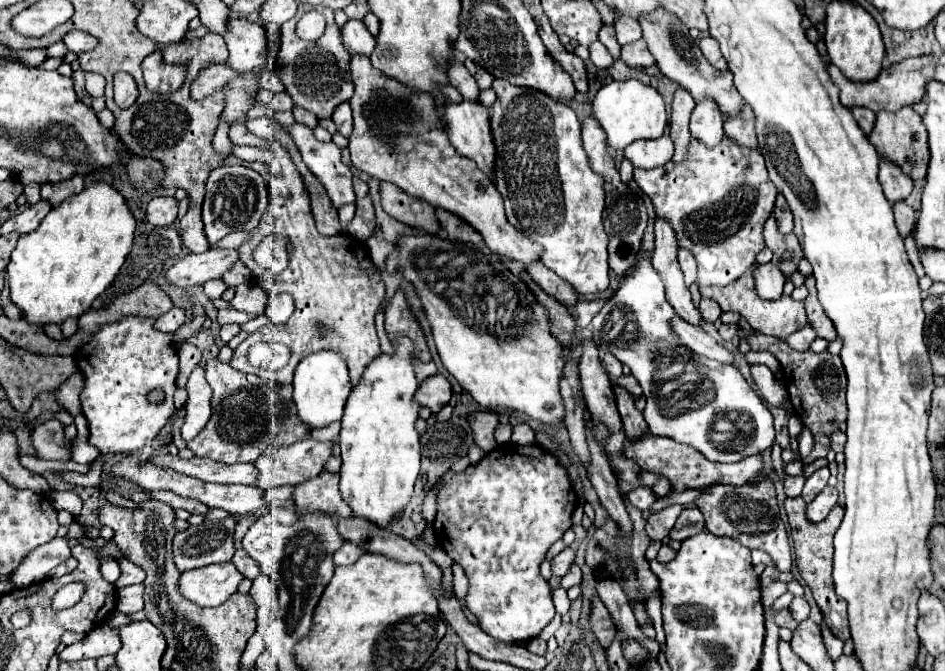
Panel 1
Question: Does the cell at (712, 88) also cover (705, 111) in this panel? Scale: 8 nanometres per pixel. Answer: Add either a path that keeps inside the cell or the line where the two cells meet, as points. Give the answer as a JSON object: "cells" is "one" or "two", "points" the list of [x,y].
{"cells":"two","points":[[695,103],[705,100],[706,98],[712,99],[718,105],[718,110],[722,113],[722,116],[725,118]]}

